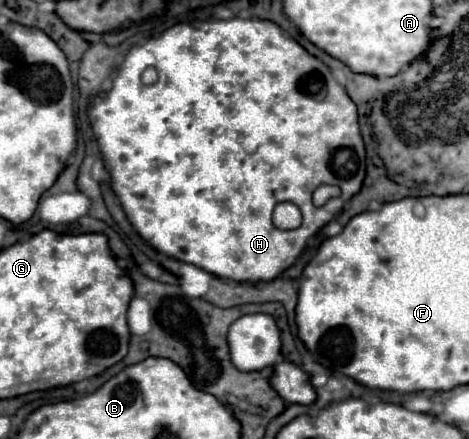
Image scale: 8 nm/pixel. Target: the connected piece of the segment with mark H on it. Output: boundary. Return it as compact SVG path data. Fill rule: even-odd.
M210 18L208 20L195 20L194 23L180 23L170 29L166 29L160 37L146 41L140 47L130 49L126 55L124 63L118 69L118 77L114 79L112 91L100 99L94 99L94 107L88 111L94 135L96 135L96 121L98 121L98 147L102 153L102 159L106 163L106 169L112 177L112 189L118 195L128 221L134 225L134 229L140 233L144 241L148 241L152 247L158 251L166 253L168 257L174 257L178 261L186 261L192 265L198 265L200 269L206 269L208 273L222 277L222 279L232 279L238 283L260 283L260 281L272 281L280 273L284 273L296 257L304 251L306 241L320 231L336 213L342 211L344 203L350 201L362 187L364 173L366 173L366 155L364 155L364 143L360 137L358 129L358 111L354 101L348 97L346 89L332 77L330 69L312 57L298 41L294 41L284 29L280 29L272 21L264 19L234 19L221 20ZM146 67L156 67L158 71L158 81L154 85L144 85L140 75ZM320 185L338 185L342 189L342 195L338 199L330 199L324 207L316 207L312 203L312 193ZM280 201L290 201L300 207L302 211L302 225L300 229L292 231L282 231L274 227L272 223L272 211Z

